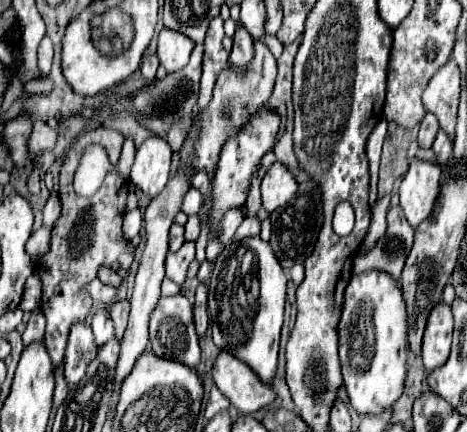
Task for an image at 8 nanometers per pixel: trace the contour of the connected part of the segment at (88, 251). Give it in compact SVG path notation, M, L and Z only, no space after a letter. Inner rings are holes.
M99 127L95 131L89 131L81 139L75 141L75 145L67 153L67 159L61 167L59 195L61 195L63 211L51 231L49 251L39 257L37 269L35 269L35 273L39 275L41 285L43 285L41 311L47 319L47 333L45 333L43 343L49 351L55 367L63 361L71 323L85 321L87 313L91 311L91 299L83 291L85 285L89 285L97 277L97 271L103 265L109 267L113 261L119 259L121 265L125 265L125 269L129 269L133 263L133 253L129 251L129 239L123 235L123 215L125 215L125 207L127 207L129 187L127 187L127 179L123 175L119 175L119 171L115 171L123 141L125 141L125 137L117 129ZM93 143L105 147L109 161L113 163L113 171L107 173L103 187L93 197L79 197L73 191L73 171L79 165L83 145L93 145Z

